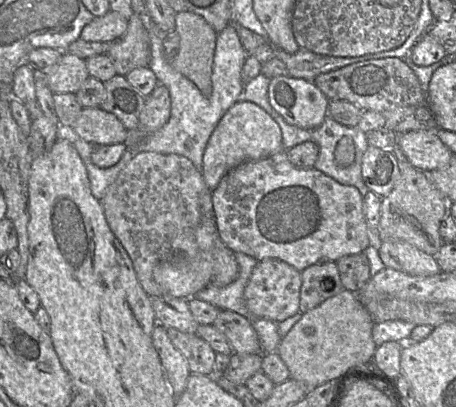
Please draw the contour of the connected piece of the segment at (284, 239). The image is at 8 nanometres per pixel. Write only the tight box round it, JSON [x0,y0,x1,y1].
[212,150,370,272]

